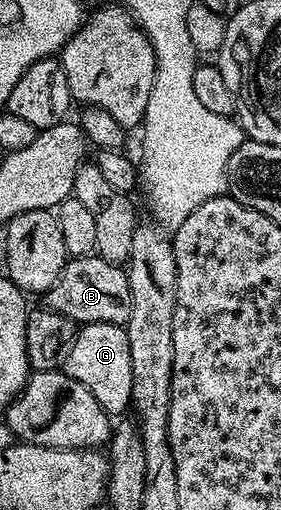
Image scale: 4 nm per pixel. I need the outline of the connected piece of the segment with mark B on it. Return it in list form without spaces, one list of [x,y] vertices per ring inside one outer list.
[[[95,253],[67,258],[60,277],[44,293],[45,306],[68,317],[76,325],[117,323],[125,325],[130,316],[132,293],[125,270]]]

